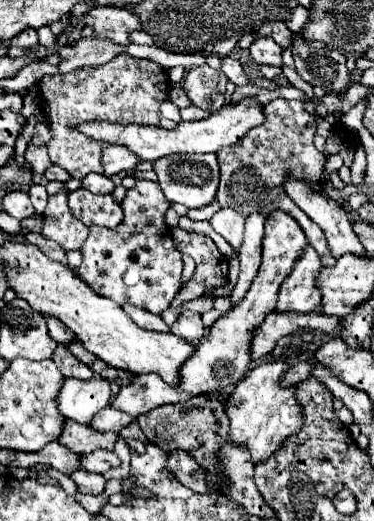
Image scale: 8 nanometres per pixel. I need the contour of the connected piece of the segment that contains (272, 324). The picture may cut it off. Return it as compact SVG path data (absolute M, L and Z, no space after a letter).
M284 311L284 313L270 313L266 315L264 323L254 331L254 343L252 343L252 361L258 361L260 357L268 355L276 341L284 335L290 335L292 331L300 327L318 329L322 333L334 333L338 329L340 319L334 319L334 315L322 315L320 311L310 313L298 313L298 311Z

